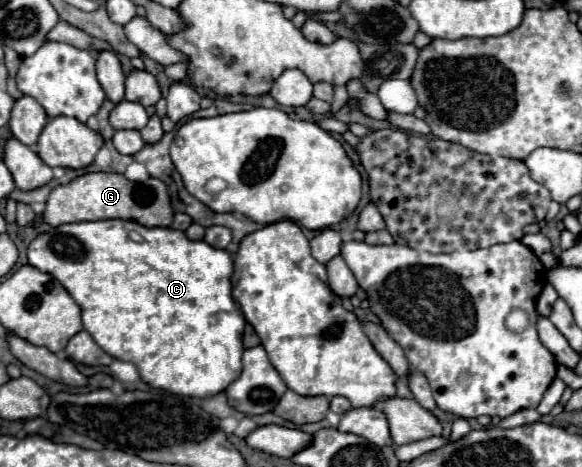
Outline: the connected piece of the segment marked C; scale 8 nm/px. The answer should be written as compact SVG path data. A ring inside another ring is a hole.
M105 219L71 223L37 235L27 247L29 265L59 279L83 311L83 329L111 357L133 363L153 389L175 395L211 397L229 387L241 373L243 327L241 307L231 295L233 259L203 241L191 241L171 227L143 227L135 221Z

